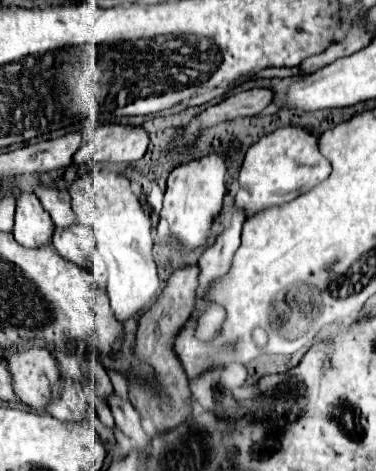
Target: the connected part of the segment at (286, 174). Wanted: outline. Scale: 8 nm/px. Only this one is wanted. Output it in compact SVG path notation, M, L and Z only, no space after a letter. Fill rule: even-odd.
M279 128L267 136L263 136L257 144L253 144L243 160L239 178L237 178L237 194L235 208L245 212L245 218L255 216L257 212L285 204L295 196L309 192L313 186L323 182L331 172L331 164L319 154L317 138L301 128Z

